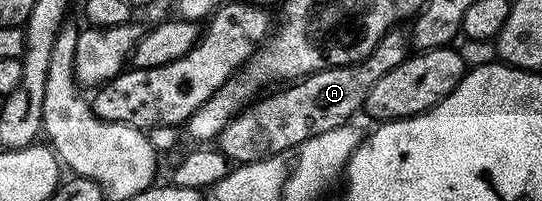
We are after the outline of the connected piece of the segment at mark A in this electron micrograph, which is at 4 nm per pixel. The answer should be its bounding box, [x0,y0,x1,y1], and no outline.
[215,26,411,165]

